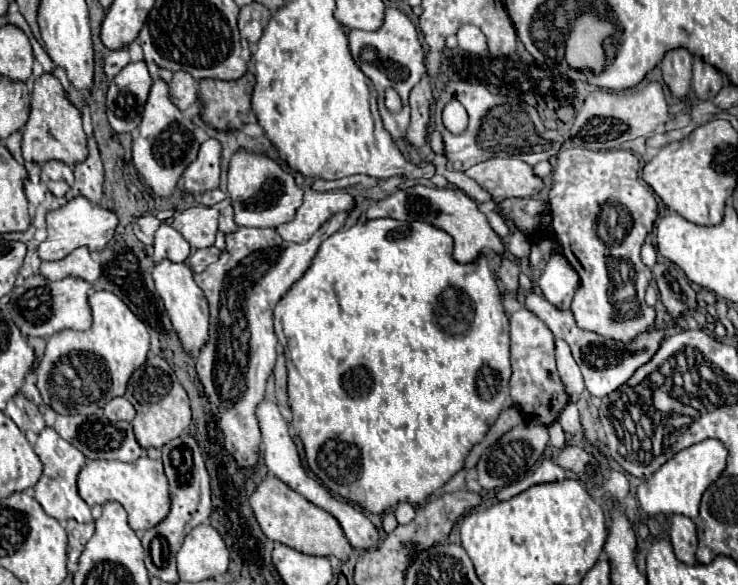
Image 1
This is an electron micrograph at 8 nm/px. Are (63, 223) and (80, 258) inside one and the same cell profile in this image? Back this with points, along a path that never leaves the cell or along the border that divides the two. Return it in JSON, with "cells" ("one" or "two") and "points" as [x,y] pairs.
{"cells":"two","points":[[42,261],[62,260],[70,252],[82,246],[87,247],[94,255]]}

